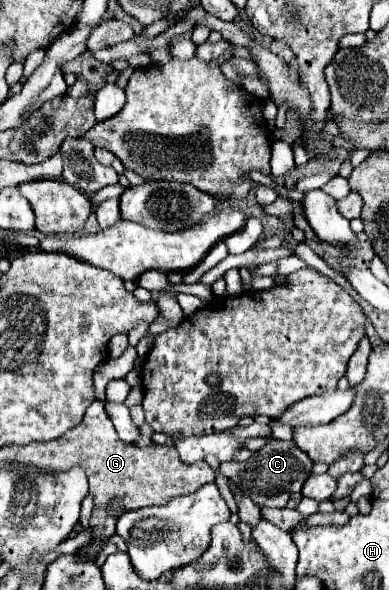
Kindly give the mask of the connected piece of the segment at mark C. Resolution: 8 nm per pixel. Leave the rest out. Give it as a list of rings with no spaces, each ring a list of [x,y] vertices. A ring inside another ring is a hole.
[[[267,440],[267,444],[253,452],[253,456],[245,462],[223,462],[219,466],[219,474],[233,480],[245,496],[249,496],[259,506],[277,506],[283,508],[293,492],[299,492],[303,482],[309,478],[311,472],[311,458],[299,450],[293,442],[281,440]]]

